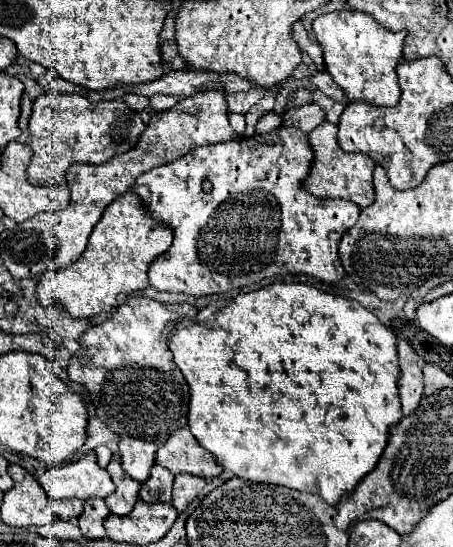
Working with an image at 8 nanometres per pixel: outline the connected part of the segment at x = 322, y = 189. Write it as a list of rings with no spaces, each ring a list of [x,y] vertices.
[[[323,121],[309,135],[309,145],[313,149],[313,161],[307,179],[303,181],[305,191],[315,197],[341,197],[349,199],[359,207],[367,207],[373,203],[373,167],[375,161],[365,157],[363,153],[343,153],[337,145],[337,127]]]

